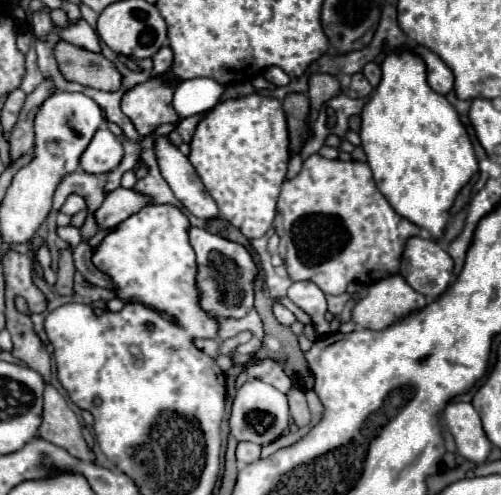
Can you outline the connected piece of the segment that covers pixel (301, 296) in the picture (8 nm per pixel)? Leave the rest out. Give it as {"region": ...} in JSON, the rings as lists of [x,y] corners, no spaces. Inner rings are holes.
{"region":[[[297,281],[287,289],[287,297],[301,307],[305,313],[309,313],[315,321],[315,333],[317,337],[323,337],[327,333],[331,333],[329,323],[325,321],[325,313],[327,313],[327,301],[325,301],[325,293],[311,281]]]}

